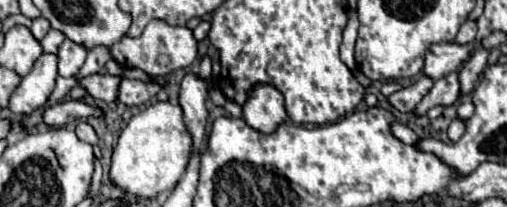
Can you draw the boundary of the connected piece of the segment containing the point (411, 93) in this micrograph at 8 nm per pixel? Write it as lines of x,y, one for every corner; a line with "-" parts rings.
421,77
421,81
417,81
415,85
409,85
401,91
389,95
387,99
395,109
399,109
403,113
413,113
413,109
417,107
417,101
421,101
425,97
425,93
429,93
431,85
433,85
433,81
429,77
427,77
427,81
423,81
423,77

